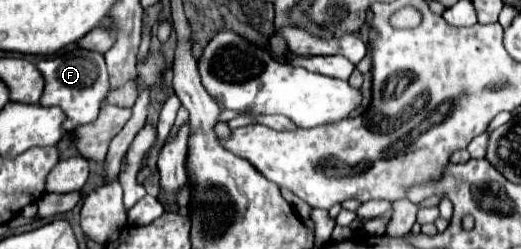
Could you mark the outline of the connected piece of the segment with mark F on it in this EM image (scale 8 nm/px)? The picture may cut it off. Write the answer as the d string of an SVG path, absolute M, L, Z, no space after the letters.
M77 47L71 51L59 53L55 57L41 59L37 63L37 69L41 69L45 77L45 91L39 103L45 107L57 105L63 109L63 113L67 115L67 121L63 125L65 131L73 131L97 119L101 103L109 93L109 75L107 75L107 65L101 53Z

